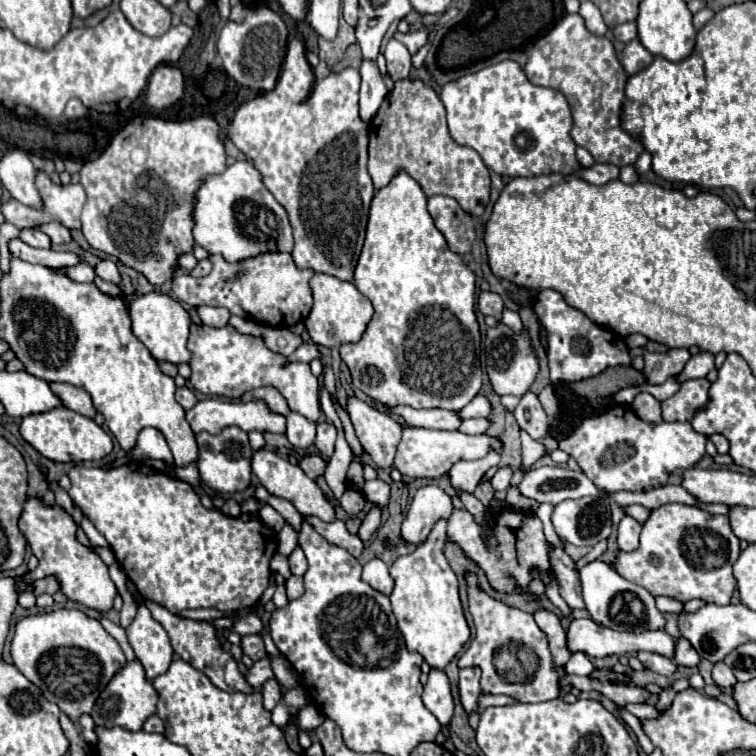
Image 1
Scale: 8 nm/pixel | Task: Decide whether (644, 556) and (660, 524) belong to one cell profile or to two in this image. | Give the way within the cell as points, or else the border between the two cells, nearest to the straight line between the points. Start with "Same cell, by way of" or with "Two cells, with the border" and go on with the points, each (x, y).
Same cell, by way of (651, 535)

